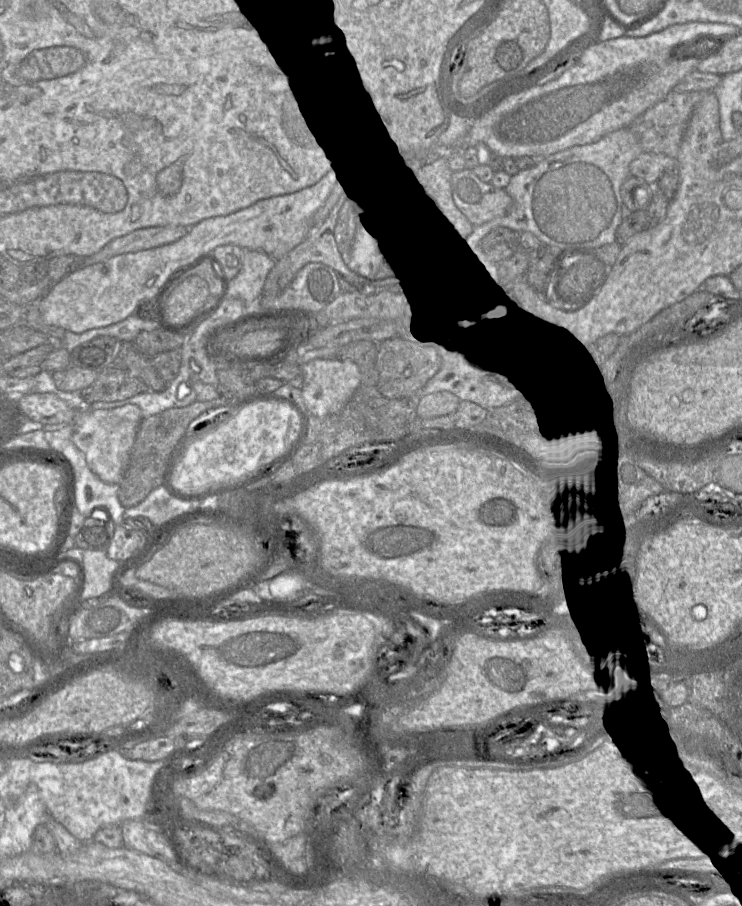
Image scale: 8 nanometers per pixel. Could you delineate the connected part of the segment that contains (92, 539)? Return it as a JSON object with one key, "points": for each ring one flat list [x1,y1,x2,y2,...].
{"points":[[95,508,75,537,75,546,84,550,107,551,116,525,106,510]]}

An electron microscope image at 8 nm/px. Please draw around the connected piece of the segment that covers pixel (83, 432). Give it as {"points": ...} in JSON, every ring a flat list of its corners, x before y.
{"points":[[134,404,113,409,85,408,77,412,72,441,84,453,91,471,103,482,118,485,121,483,141,421,141,409]]}

